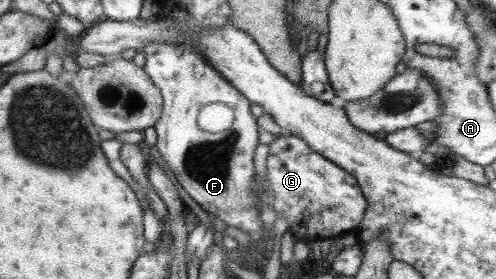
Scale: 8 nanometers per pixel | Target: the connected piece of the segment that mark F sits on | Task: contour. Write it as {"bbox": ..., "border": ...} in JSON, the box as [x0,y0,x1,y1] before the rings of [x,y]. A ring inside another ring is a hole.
{"bbox":[143,43,265,244],"border":[[[149,43],[143,51],[147,61],[143,70],[159,88],[164,101],[161,118],[154,125],[161,159],[173,171],[185,193],[189,193],[213,219],[221,219],[228,226],[245,231],[259,244],[264,243],[265,234],[255,234],[262,228],[253,164],[260,127],[249,109],[251,102],[209,65],[209,59],[195,47],[185,43]],[[213,102],[224,103],[234,111],[231,127],[219,133],[203,131],[197,125],[201,108]]]}

